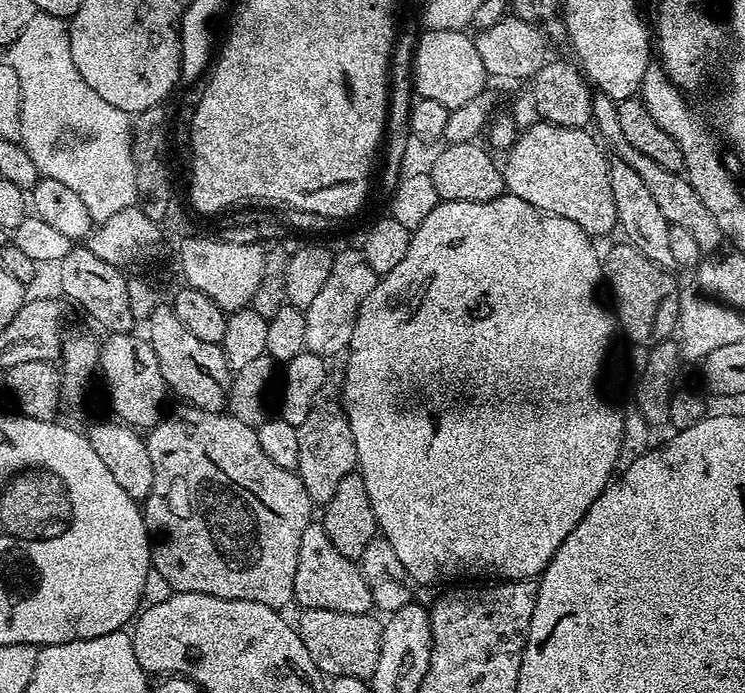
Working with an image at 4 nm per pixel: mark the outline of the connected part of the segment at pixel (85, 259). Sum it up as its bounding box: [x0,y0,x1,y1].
[60,246,137,333]

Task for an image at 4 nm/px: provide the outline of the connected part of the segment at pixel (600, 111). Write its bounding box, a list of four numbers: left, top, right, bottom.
[592,92,726,253]

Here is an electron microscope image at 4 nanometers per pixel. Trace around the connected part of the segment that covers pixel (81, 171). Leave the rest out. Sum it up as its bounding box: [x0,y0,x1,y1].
[7,11,136,222]

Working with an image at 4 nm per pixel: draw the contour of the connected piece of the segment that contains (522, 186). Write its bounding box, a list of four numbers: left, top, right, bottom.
[502,122,617,238]

